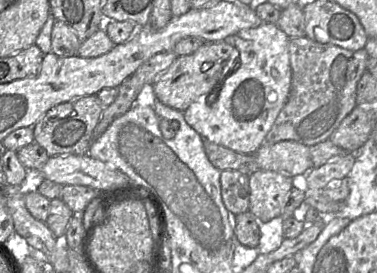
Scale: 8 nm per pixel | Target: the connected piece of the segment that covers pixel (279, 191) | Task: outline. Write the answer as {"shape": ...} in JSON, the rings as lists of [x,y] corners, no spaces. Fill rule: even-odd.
{"shape":[[[261,169],[249,175],[249,211],[259,223],[281,216],[294,180],[286,174]]]}

